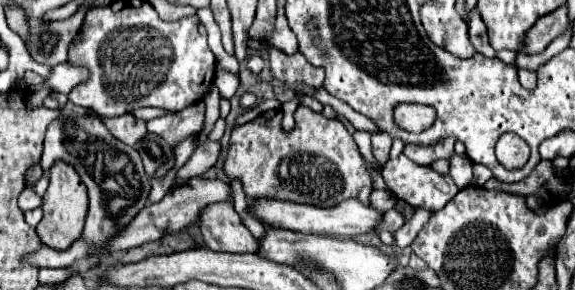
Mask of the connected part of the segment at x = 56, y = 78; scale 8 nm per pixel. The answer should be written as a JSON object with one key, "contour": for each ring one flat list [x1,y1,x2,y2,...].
{"contour":[[61,63,57,67,53,67,51,77,47,79,47,83,57,89,59,93,69,93,73,87,85,83,89,79,89,71,85,67,77,67,73,63]]}

